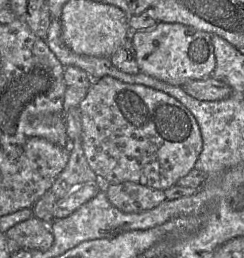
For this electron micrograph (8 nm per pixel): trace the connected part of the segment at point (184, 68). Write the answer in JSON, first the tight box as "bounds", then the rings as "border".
{"bounds":[131,22,216,86],"border":[[[158,22],[149,30],[131,32],[140,72],[173,86],[212,75],[216,60],[211,34],[179,23]]]}

